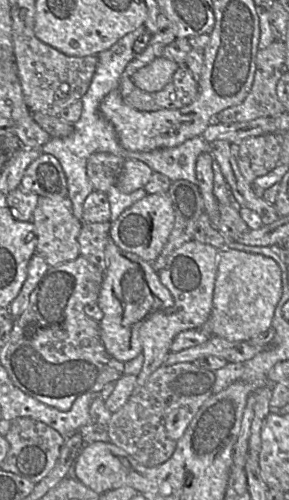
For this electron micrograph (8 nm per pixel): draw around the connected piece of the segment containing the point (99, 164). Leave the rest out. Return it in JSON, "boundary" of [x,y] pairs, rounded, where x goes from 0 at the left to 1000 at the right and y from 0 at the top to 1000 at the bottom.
{"boundary":[[[325,306],[301,322],[298,342],[322,376],[367,386],[394,374],[439,318],[388,306]]]}

